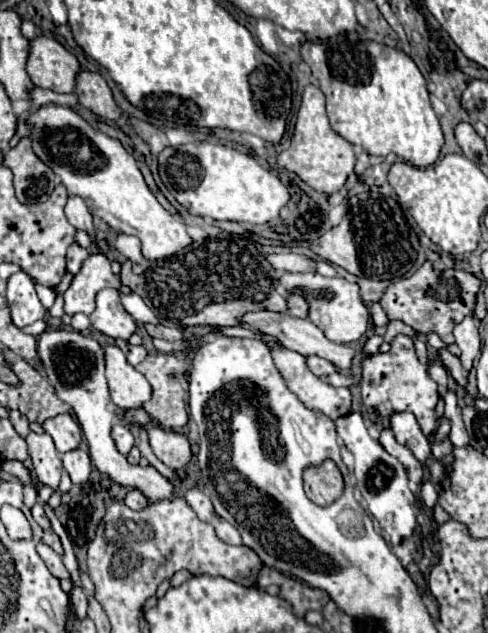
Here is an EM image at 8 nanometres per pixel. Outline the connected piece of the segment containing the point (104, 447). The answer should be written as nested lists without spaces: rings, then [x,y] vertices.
[[[55,329],[45,331],[39,335],[37,343],[39,357],[45,367],[45,377],[51,381],[51,385],[57,391],[57,397],[71,405],[83,435],[89,443],[89,455],[97,469],[105,475],[109,475],[115,483],[123,487],[135,487],[139,489],[151,503],[159,499],[173,499],[173,483],[163,477],[153,465],[147,465],[145,469],[141,465],[131,465],[117,449],[111,439],[111,425],[115,421],[115,407],[109,399],[107,381],[105,381],[105,363],[103,363],[103,347],[93,341],[91,337],[81,335],[79,331],[67,331],[67,329]]]

